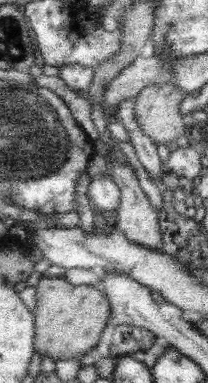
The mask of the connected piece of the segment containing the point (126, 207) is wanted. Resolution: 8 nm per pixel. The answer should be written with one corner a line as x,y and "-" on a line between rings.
110,159
108,162
108,174
114,179
118,188
122,191
121,203
116,212
116,228
127,235
134,242
147,246
152,250
162,250
162,232
160,232
160,218
158,210
150,204
146,192
141,191
138,178
130,165

